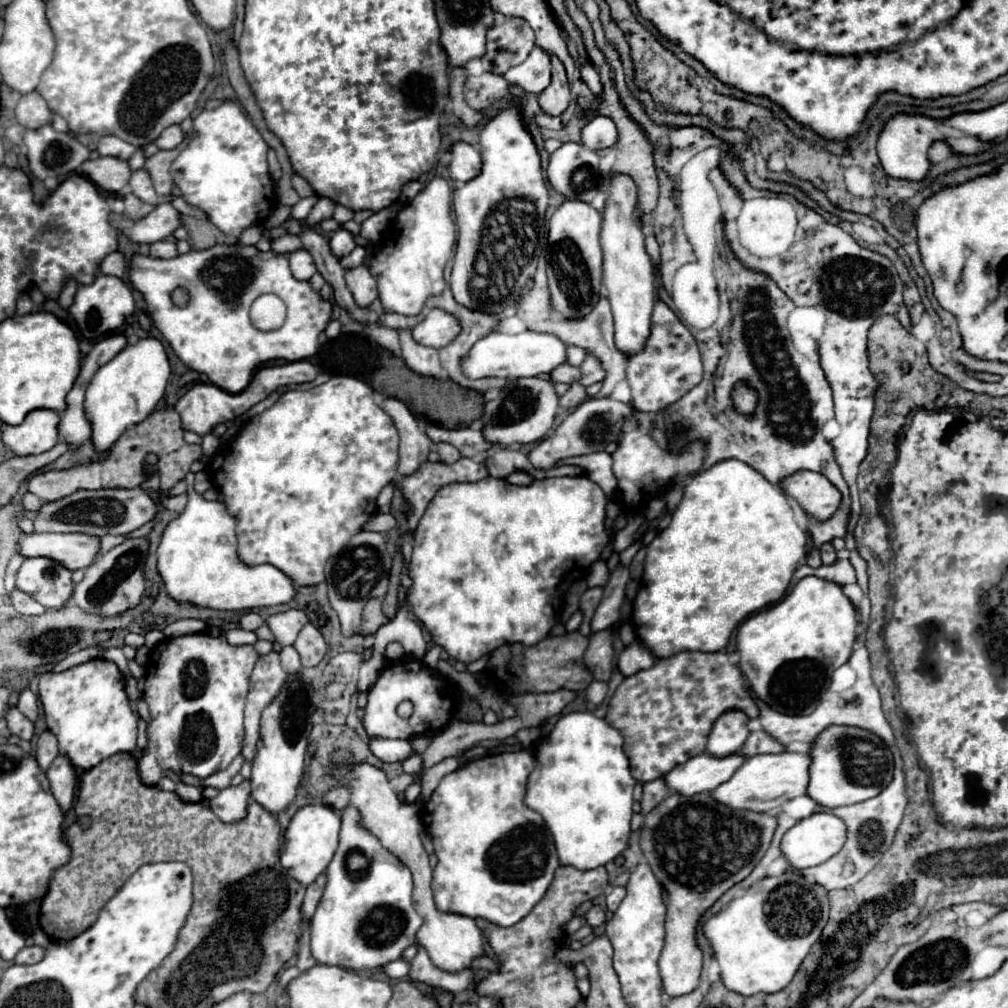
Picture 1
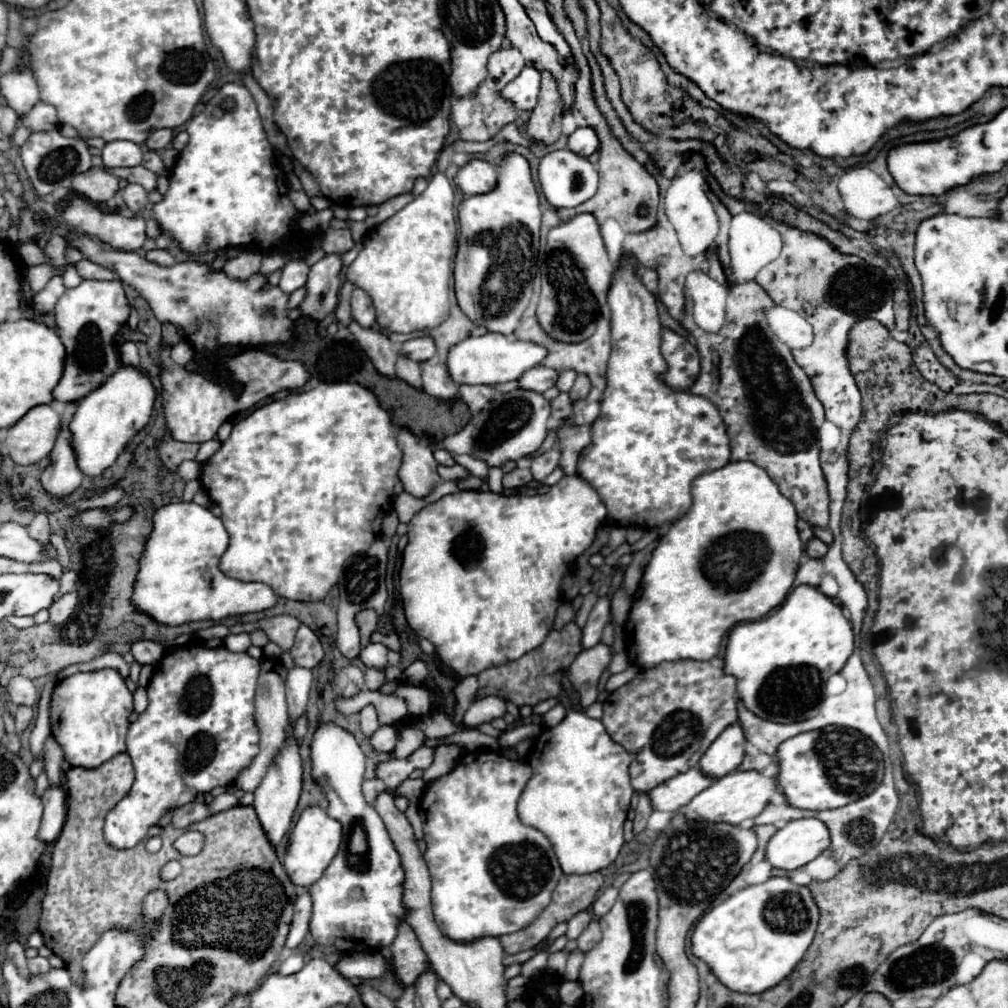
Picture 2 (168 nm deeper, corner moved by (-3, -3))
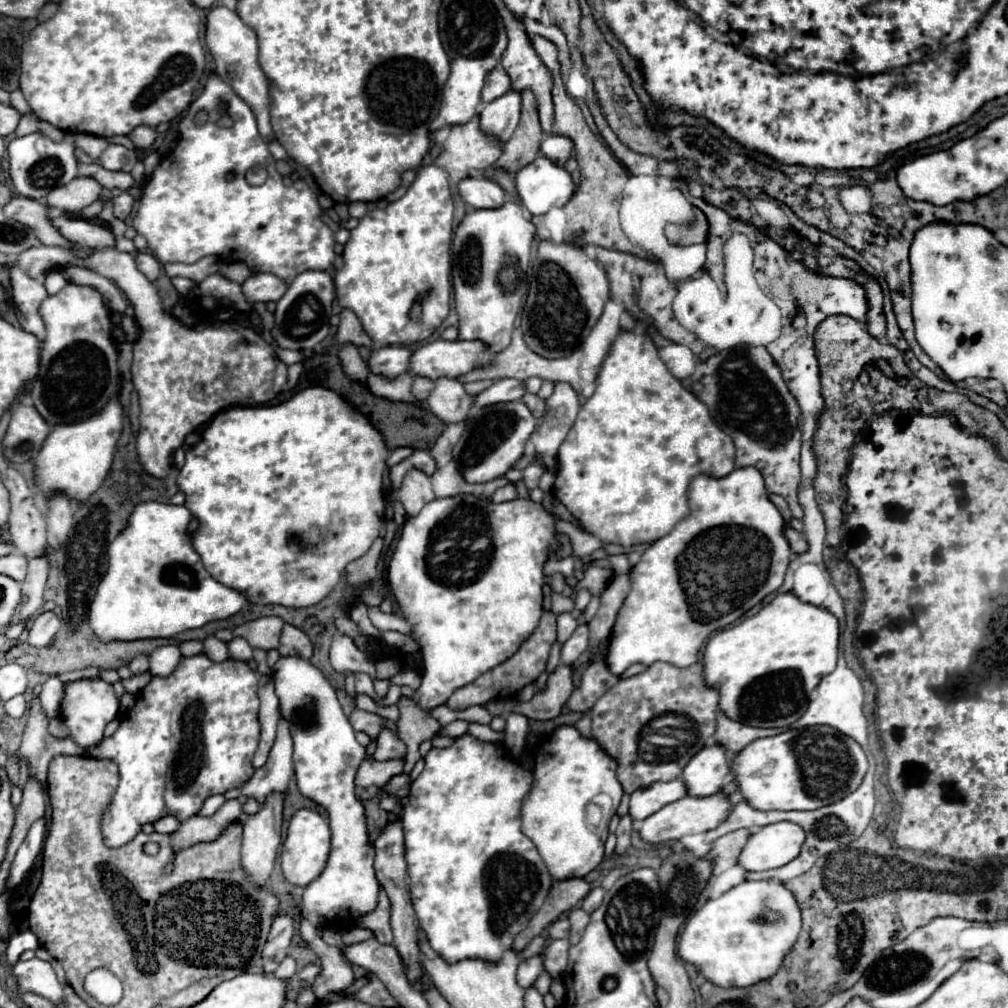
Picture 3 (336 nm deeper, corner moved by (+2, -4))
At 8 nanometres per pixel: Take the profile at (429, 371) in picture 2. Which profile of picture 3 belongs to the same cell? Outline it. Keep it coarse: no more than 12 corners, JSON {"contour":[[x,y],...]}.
{"contour":[[439,378],[425,404],[445,424],[467,418],[459,380]]}

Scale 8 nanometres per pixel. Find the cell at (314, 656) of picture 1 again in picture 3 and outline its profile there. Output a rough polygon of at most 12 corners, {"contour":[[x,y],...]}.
{"contour":[[291,624],[283,626],[281,656],[311,660],[307,634]]}

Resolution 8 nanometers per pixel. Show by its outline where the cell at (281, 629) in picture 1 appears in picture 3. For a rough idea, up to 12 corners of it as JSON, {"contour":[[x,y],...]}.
{"contour":[[263,616],[233,630],[253,648],[279,646],[283,620]]}

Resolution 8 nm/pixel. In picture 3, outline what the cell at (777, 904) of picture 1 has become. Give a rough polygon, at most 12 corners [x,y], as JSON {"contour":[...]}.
{"contour":[[743,882],[685,924],[679,956],[717,986],[777,974],[801,908]]}

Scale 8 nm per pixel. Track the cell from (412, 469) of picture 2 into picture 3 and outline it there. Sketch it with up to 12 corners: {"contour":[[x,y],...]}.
{"contour":[[417,468],[403,478],[397,498],[409,516],[435,498],[431,478]]}

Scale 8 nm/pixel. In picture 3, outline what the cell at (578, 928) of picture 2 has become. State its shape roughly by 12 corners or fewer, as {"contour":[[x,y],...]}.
{"contour":[[561,916],[549,926],[551,938],[569,938],[567,916]]}

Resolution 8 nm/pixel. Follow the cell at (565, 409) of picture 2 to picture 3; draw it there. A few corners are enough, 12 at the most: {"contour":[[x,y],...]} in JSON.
{"contour":[[525,394],[521,400],[533,410],[535,418],[543,416],[545,400],[537,394]]}

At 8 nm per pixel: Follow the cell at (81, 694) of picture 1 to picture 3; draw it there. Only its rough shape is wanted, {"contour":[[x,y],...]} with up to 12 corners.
{"contour":[[105,680],[65,684],[59,716],[83,756],[119,714]]}

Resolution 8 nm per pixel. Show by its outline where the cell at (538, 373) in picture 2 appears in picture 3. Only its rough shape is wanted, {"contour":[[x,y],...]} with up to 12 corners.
{"contour":[[501,378],[477,394],[475,406],[521,400],[523,380]]}

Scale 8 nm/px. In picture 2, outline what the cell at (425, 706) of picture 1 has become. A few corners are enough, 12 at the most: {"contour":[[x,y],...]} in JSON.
{"contour":[[400,683],[396,695],[408,703],[410,717],[430,713],[424,687]]}

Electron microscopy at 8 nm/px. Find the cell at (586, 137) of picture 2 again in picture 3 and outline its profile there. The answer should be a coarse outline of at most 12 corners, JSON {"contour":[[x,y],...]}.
{"contour":[[551,134],[541,142],[541,154],[563,166],[573,156],[575,142]]}

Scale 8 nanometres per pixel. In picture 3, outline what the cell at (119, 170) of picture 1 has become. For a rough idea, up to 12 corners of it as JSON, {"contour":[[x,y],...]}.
{"contour":[[79,176],[51,190],[47,204],[71,214],[101,196],[95,178]]}

